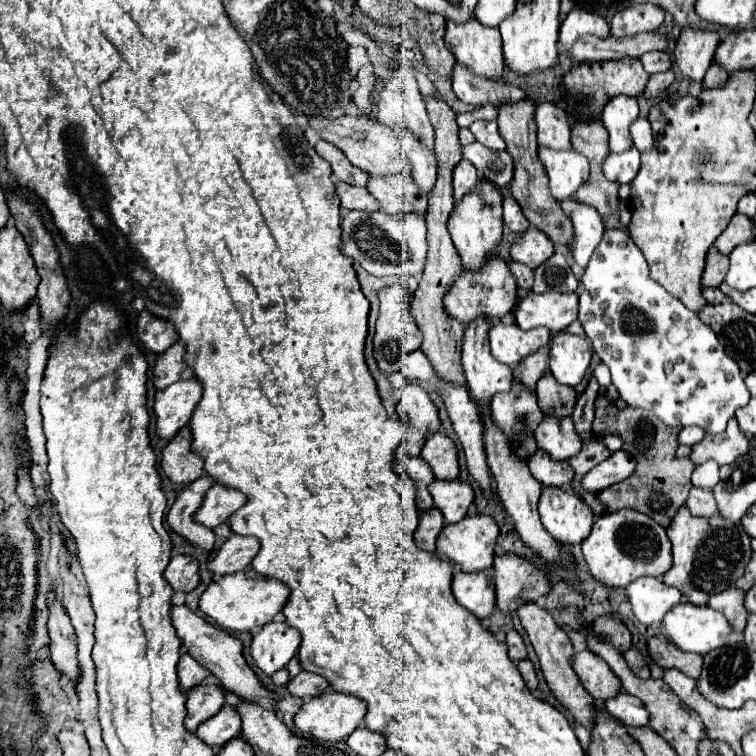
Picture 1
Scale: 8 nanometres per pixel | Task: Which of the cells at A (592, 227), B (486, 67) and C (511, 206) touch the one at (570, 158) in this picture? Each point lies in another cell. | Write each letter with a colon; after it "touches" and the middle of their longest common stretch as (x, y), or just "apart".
A: touches (567, 198)
B: apart
C: apart

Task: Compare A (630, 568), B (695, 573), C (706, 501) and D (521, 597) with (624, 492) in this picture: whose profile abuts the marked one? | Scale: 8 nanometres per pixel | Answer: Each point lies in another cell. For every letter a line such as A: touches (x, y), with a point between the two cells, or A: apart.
A: touches (638, 511)
B: touches (675, 515)
C: touches (687, 495)
D: apart

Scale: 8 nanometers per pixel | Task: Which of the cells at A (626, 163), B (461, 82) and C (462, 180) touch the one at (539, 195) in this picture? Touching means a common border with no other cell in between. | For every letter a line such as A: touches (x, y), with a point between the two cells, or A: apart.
A: apart
B: touches (514, 103)
C: apart

